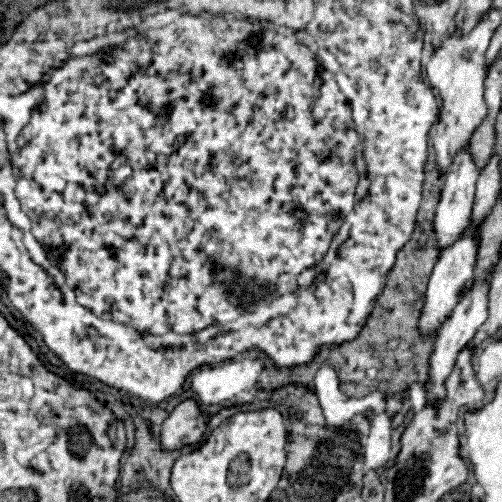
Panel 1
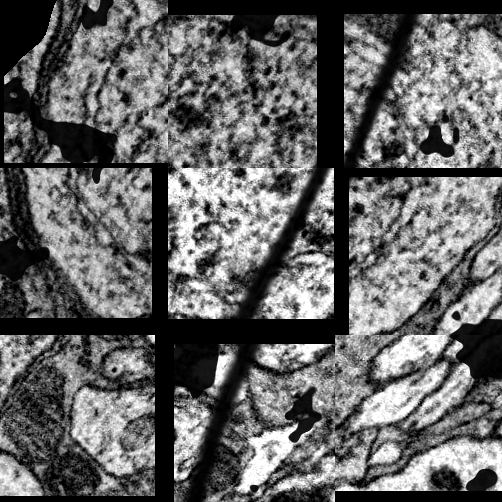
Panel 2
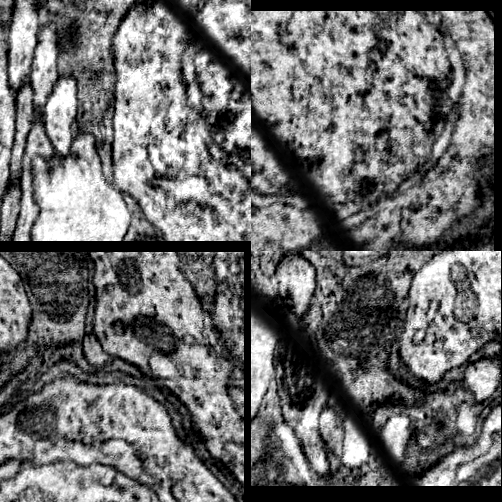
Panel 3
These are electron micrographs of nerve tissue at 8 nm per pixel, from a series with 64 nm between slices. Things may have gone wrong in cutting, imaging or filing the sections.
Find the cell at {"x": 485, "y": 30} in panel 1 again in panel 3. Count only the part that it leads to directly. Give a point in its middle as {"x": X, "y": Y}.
{"x": 80, "y": 223}

